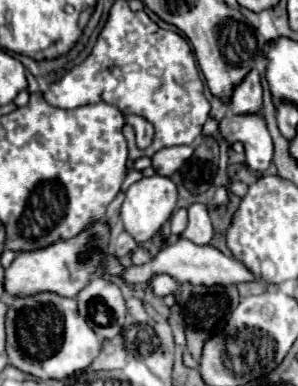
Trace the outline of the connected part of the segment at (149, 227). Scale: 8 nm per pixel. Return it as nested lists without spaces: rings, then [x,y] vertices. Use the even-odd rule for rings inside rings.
[[[152,176],[152,178],[142,178],[140,182],[132,184],[128,190],[126,190],[126,198],[124,198],[124,204],[122,204],[122,210],[120,210],[120,220],[122,220],[122,226],[124,230],[138,242],[146,242],[150,238],[156,236],[156,232],[162,228],[162,224],[172,216],[174,208],[176,208],[176,198],[178,198],[178,192],[176,192],[176,184],[166,178],[166,176]]]

